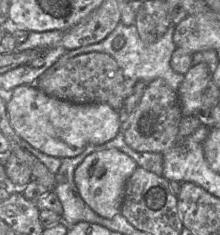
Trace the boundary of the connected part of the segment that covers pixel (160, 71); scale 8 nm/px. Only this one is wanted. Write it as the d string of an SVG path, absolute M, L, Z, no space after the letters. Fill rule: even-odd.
M119 22L117 27L103 41L67 51L59 58L59 61L55 66L50 67L43 75L38 77L34 83L36 85L42 79L49 77L55 70L63 66L69 59L77 55L89 52L103 52L112 56L123 70L125 99L133 93L134 86L138 81L149 83L157 78L165 80L169 87L177 92L179 86L184 80L184 75L175 72L171 67L171 58L177 48L173 40L175 27L176 25L172 23L161 39L155 43L147 44L144 43L139 37L136 25L127 26ZM119 36L122 36L125 39L125 44L119 50L115 50L112 47L112 44L113 41Z

